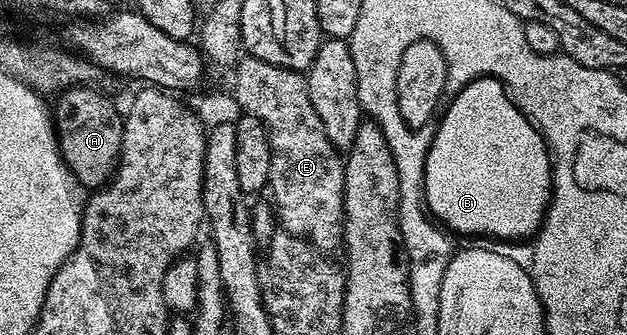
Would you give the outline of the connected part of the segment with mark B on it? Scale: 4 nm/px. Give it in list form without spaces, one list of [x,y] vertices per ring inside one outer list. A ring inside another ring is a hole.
[[[476,77],[457,92],[448,102],[446,112],[439,117],[435,134],[432,136],[431,146],[427,150],[427,158],[424,163],[424,187],[422,200],[427,211],[449,231],[460,234],[488,235],[494,238],[502,238],[510,242],[520,242],[533,237],[543,225],[543,219],[547,215],[548,205],[551,203],[551,155],[547,147],[547,141],[533,124],[531,119],[513,103],[509,91],[501,85],[497,77]]]

